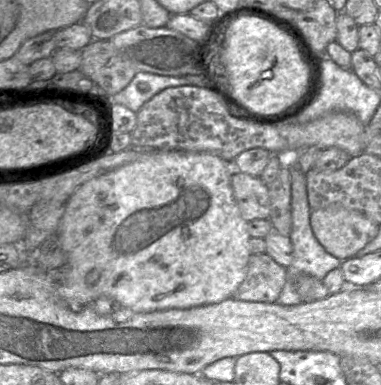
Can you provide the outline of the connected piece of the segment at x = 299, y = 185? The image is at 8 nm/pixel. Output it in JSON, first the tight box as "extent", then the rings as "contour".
{"extent":[276,160,342,305],"contour":[[[290,160],[289,170],[291,178],[292,216],[290,239],[293,246],[293,257],[291,264],[285,268],[285,284],[276,301],[280,305],[298,305],[303,302],[302,297],[295,289],[295,280],[300,274],[309,274],[322,280],[329,271],[340,268],[342,262],[342,260],[329,254],[314,236],[310,225],[310,214],[312,211],[308,203],[305,174],[296,166],[296,160]]]}

